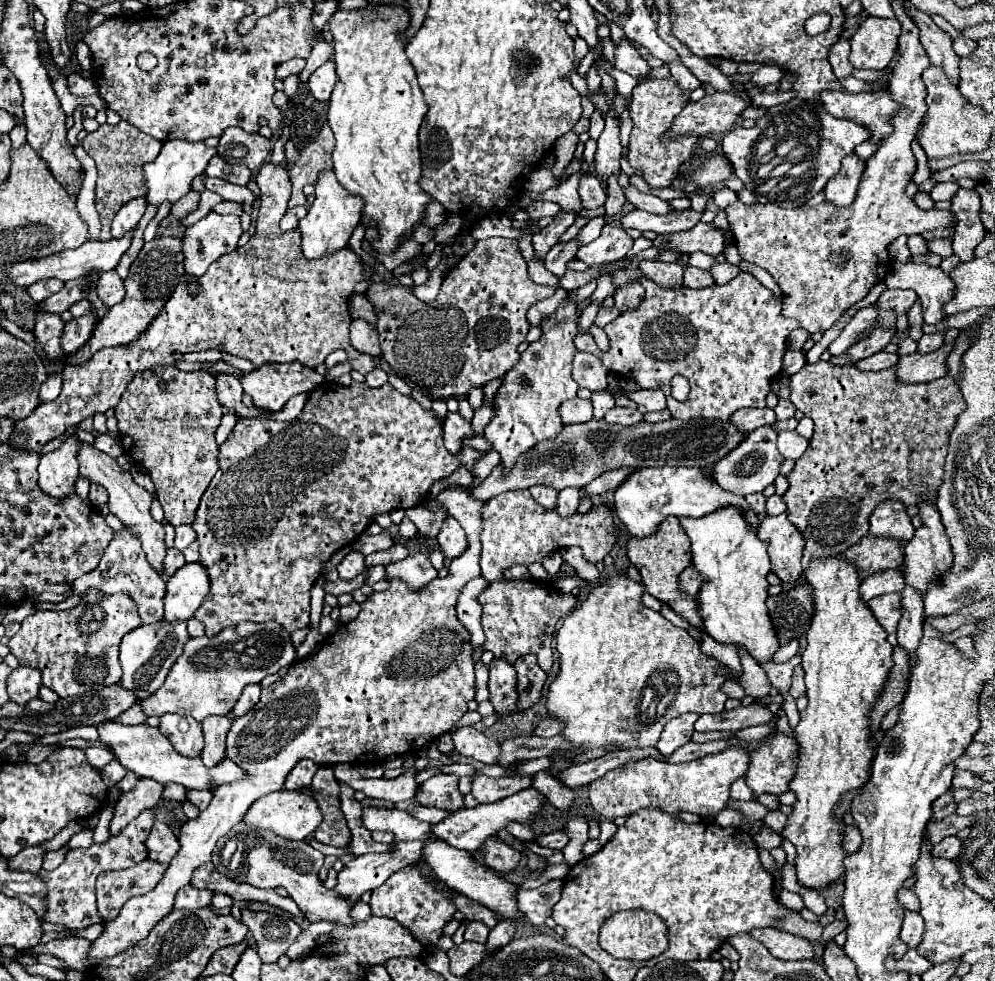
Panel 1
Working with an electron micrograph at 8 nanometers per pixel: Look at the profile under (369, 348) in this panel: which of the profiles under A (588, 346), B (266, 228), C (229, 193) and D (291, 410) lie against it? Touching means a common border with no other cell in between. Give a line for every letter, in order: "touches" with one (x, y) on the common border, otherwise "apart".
A: apart
B: touches (351, 343)
C: apart
D: apart

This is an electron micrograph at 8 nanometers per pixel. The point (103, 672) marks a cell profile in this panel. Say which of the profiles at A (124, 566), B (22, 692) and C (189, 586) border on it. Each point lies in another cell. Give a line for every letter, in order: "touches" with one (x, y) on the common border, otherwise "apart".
A: touches (115, 593)
B: touches (36, 669)
C: apart

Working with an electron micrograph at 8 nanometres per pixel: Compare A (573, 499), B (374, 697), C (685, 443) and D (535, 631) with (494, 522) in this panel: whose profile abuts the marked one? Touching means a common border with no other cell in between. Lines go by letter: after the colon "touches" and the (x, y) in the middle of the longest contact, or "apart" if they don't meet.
A: touches (563, 515)
B: touches (480, 540)
C: touches (506, 491)
D: touches (495, 579)

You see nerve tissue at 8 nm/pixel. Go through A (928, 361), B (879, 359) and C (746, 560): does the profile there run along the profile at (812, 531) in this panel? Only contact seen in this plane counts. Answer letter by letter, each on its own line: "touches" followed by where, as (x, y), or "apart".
A: touches (916, 382)
B: touches (872, 370)
C: apart

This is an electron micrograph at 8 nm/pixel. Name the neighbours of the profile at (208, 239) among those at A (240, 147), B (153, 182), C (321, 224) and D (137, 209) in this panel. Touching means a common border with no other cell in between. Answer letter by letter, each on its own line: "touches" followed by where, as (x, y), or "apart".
A: apart
B: apart
C: apart
D: apart

